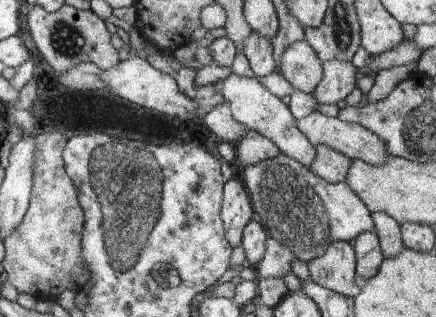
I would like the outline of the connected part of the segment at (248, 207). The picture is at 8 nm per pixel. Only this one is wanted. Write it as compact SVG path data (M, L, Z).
M234 178L226 181L225 205L222 215L225 220L225 236L230 245L241 245L243 229L254 219L251 199L246 194L242 184Z

